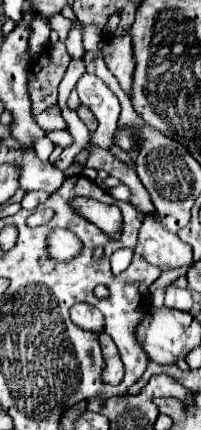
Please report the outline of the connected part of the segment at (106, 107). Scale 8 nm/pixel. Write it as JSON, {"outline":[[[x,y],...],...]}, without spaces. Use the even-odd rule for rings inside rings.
{"outline":[[[88,72],[82,74],[82,78],[76,84],[76,90],[80,96],[80,102],[88,106],[98,120],[98,128],[90,132],[88,144],[74,158],[78,164],[82,164],[86,162],[86,154],[90,154],[94,146],[102,150],[108,150],[110,146],[114,146],[116,122],[120,116],[120,102],[114,96],[114,92],[98,76],[88,74]]]}

